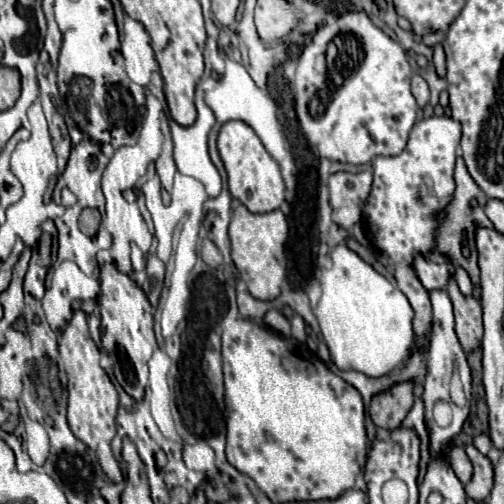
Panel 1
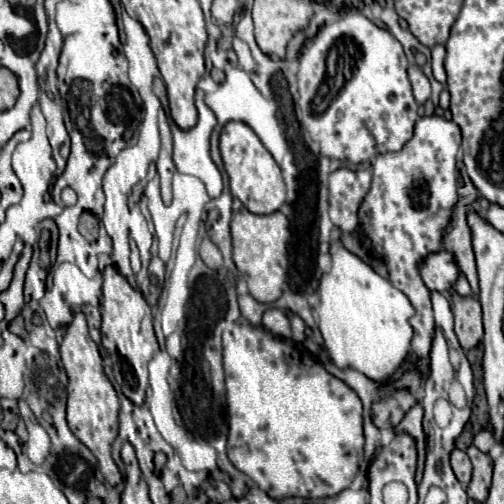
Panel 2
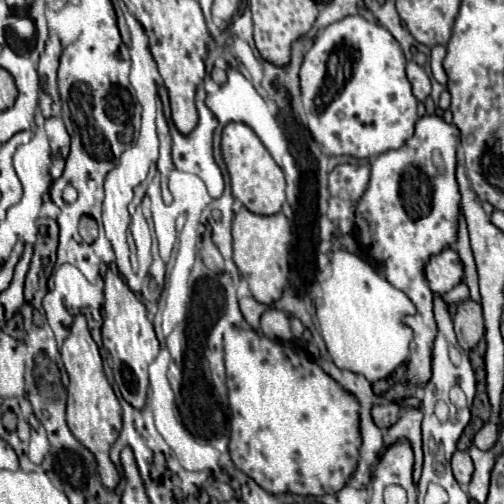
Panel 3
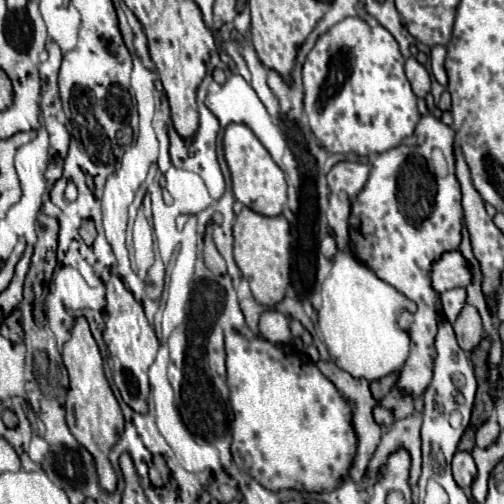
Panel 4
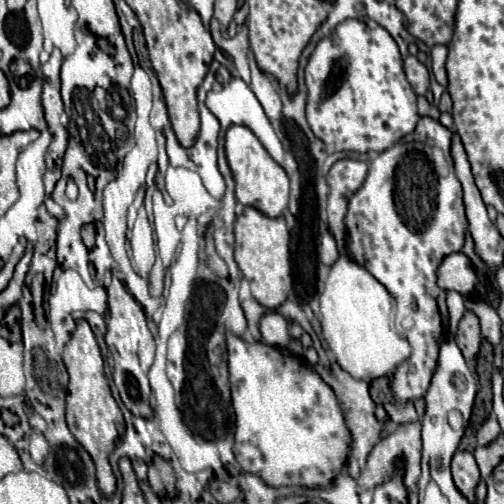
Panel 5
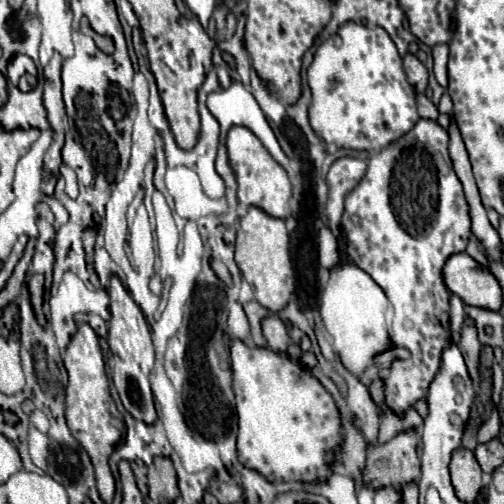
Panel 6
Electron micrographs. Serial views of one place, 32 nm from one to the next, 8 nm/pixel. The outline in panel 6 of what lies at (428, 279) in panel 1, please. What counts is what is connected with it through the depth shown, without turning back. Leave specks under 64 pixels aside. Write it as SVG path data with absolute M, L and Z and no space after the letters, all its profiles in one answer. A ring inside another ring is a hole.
M466 252L452 254L442 268L444 286L458 294L466 304L500 310L502 306L502 290L496 278L482 270Z

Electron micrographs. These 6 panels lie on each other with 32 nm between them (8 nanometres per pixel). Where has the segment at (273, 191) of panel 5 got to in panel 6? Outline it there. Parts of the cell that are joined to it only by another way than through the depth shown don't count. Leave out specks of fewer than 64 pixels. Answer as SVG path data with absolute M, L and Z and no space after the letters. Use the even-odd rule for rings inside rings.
M232 126L228 130L226 148L230 166L238 182L238 202L244 206L256 206L270 216L286 218L290 214L290 196L292 196L292 186L286 170L268 154L262 142L246 126Z

